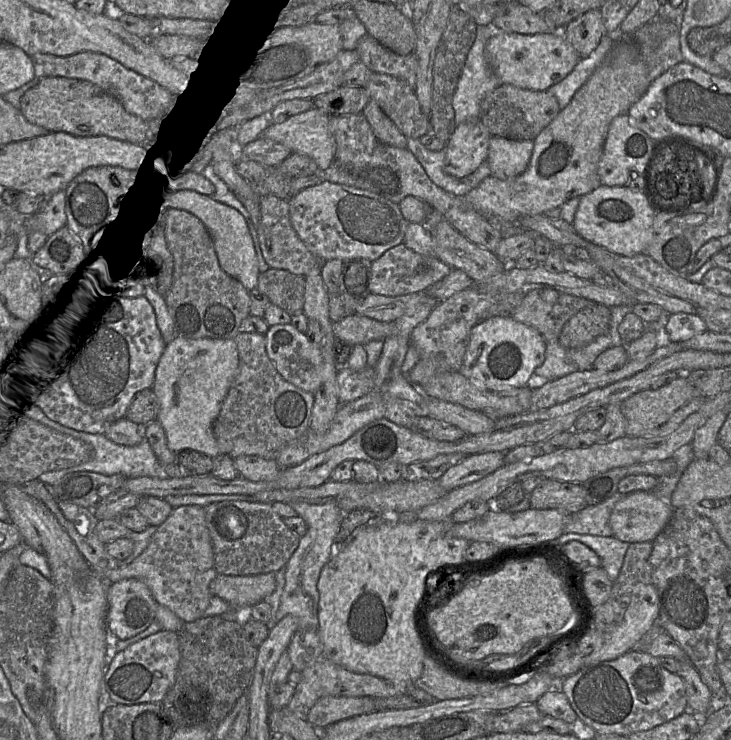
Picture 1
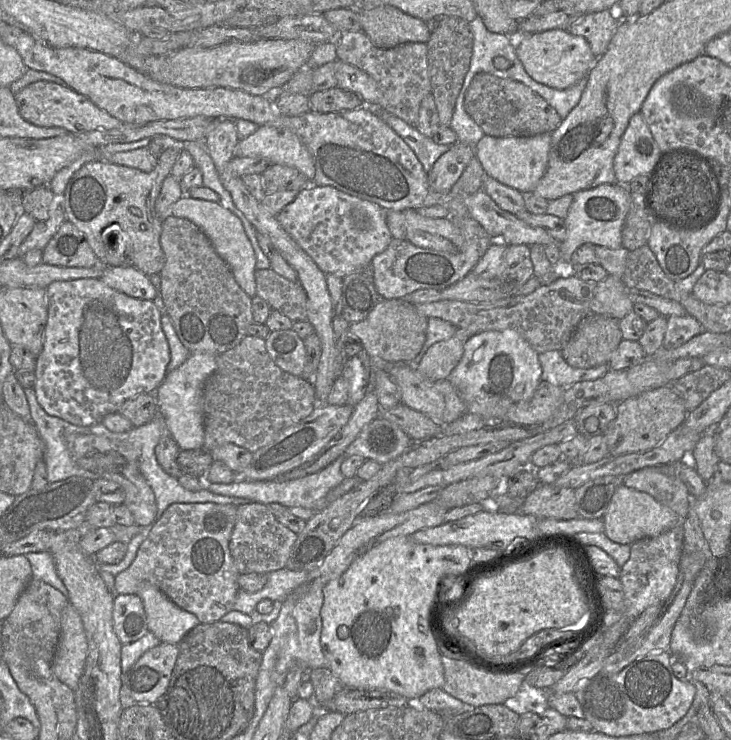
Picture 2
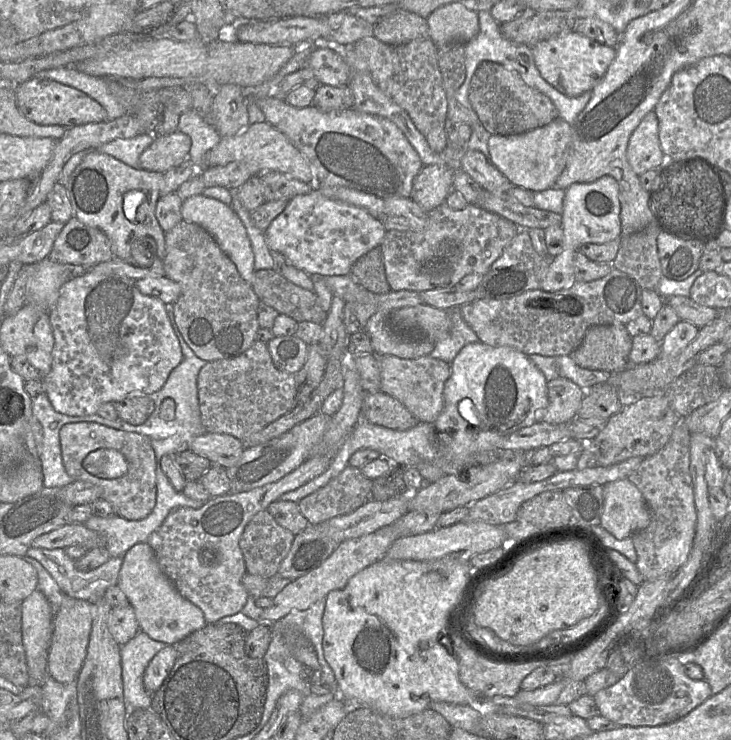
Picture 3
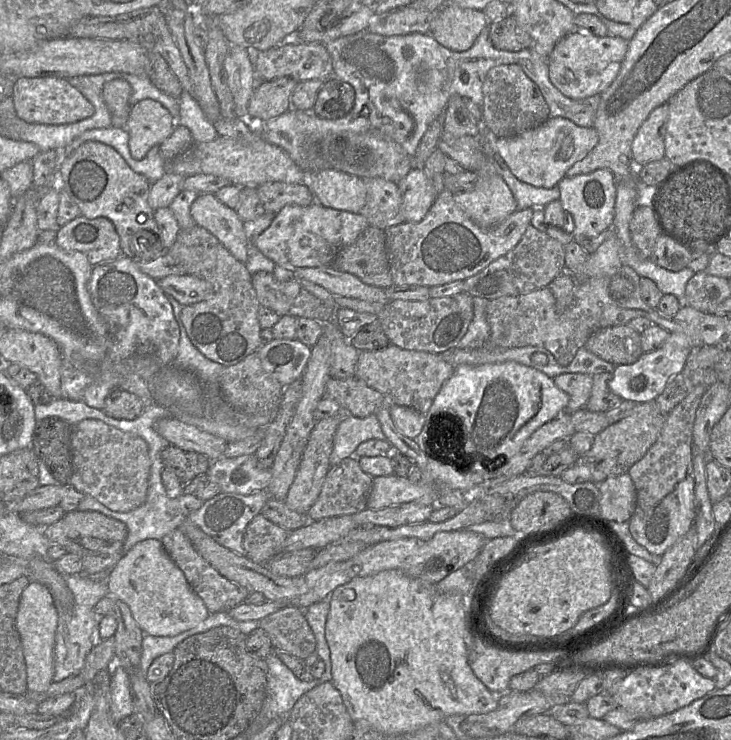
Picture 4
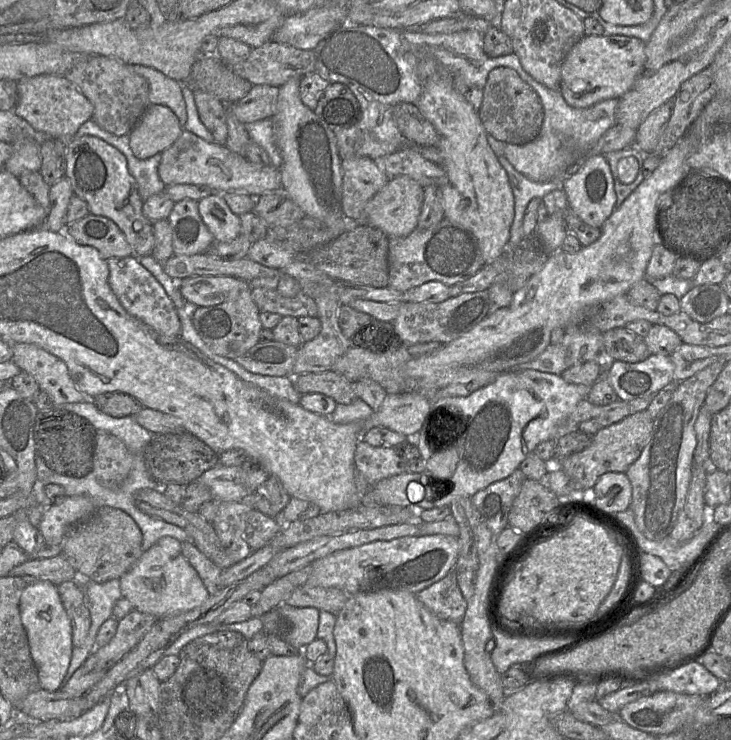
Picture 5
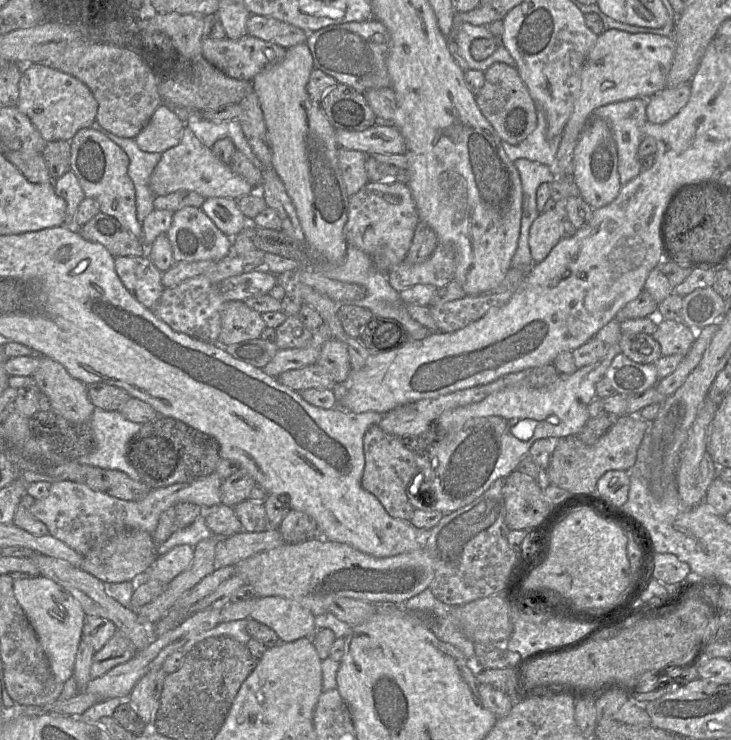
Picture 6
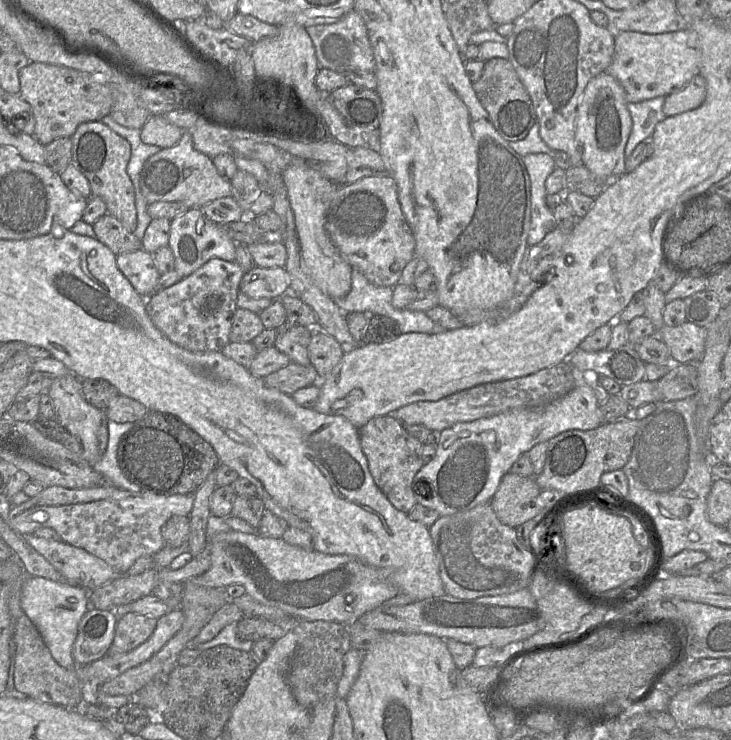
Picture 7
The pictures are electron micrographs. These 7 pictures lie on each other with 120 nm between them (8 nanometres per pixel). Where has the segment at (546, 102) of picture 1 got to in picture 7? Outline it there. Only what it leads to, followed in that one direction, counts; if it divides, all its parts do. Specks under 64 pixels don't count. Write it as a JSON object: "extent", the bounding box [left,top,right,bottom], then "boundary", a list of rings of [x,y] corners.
{"extent":[472,59,536,142],"boundary":[[[508,59],[487,60],[481,77],[472,87],[497,132],[508,142],[523,140],[536,122],[531,98]]]}

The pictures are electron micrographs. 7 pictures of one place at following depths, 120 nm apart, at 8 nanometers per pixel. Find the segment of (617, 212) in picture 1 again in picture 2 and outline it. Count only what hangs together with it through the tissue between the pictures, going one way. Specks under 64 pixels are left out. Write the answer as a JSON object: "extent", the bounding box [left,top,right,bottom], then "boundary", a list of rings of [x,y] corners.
{"extent":[553,184,631,275],"boundary":[[[601,184],[591,189],[578,191],[572,196],[572,203],[564,219],[566,238],[559,244],[559,262],[553,266],[559,268],[560,275],[563,270],[569,270],[573,253],[583,244],[612,250],[620,249],[622,228],[631,204],[629,184]]]}

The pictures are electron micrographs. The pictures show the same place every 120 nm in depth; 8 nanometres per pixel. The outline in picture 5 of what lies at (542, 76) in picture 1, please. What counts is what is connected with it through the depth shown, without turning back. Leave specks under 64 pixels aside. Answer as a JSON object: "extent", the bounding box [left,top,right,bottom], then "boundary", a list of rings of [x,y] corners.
{"extent":[559,35,646,108],"boundary":[[[622,35],[582,37],[568,52],[561,67],[559,90],[574,108],[589,108],[607,99],[619,99],[628,92],[643,71],[646,43]]]}

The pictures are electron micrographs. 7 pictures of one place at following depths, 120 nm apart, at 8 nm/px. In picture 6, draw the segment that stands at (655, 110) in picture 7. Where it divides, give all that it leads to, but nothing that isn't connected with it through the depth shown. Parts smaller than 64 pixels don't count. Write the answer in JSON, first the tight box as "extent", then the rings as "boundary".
{"extent":[593,98,647,186],"boundary":[[[635,98],[606,104],[593,113],[603,119],[611,129],[617,148],[621,186],[642,172],[637,152],[644,138],[642,128],[647,122],[647,105],[647,98]]]}

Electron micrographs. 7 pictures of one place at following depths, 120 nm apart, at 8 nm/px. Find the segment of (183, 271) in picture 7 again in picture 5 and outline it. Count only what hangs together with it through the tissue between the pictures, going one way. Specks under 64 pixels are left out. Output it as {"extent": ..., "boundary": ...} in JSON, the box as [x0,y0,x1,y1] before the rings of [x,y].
{"extent":[167,199,215,255],"boundary":[[[183,199],[176,202],[167,219],[172,229],[175,255],[195,255],[213,248],[215,239],[199,214],[198,201]]]}

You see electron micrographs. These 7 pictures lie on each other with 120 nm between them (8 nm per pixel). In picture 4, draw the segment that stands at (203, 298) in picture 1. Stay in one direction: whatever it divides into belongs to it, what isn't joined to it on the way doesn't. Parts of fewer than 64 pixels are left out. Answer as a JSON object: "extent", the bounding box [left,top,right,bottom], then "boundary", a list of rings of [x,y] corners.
{"extent":[165,224,261,366],"boundary":[[[197,224],[192,228],[180,230],[174,244],[165,253],[183,267],[183,273],[202,278],[214,287],[211,298],[182,308],[181,321],[193,345],[205,357],[223,366],[235,365],[257,351],[261,347],[261,327],[258,319],[260,304],[252,285],[252,275],[244,263],[238,261],[213,234]]]}

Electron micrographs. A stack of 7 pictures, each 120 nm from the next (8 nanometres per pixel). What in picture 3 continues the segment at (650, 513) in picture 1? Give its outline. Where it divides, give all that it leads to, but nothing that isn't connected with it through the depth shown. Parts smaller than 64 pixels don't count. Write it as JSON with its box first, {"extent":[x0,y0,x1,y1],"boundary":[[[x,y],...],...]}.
{"extent":[600,478,650,540],"boundary":[[[627,478],[605,485],[600,526],[622,540],[632,537],[650,523],[650,513],[639,489]]]}

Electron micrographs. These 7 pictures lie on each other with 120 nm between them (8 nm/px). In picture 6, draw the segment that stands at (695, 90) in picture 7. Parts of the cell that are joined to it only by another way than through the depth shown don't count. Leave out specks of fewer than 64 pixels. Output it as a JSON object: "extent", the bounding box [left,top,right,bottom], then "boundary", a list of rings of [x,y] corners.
{"extent":[647,83,691,124],"boundary":[[[690,83],[678,87],[665,87],[648,100],[647,122],[663,124],[672,119],[688,103],[691,95]]]}

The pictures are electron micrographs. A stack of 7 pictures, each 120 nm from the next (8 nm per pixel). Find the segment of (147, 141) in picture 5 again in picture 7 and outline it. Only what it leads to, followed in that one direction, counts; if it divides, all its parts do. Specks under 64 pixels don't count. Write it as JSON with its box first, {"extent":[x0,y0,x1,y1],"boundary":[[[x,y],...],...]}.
{"extent":[141,115,183,149],"boundary":[[[151,115],[141,128],[141,141],[156,145],[161,149],[175,146],[181,139],[183,130],[170,123],[164,115]]]}

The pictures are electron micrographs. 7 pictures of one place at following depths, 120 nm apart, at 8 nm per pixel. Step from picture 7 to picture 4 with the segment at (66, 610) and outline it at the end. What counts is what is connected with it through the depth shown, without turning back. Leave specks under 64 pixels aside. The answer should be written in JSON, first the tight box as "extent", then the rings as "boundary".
{"extent":[16,581,58,693],"boundary":[[[31,581],[22,592],[16,618],[27,671],[28,692],[44,693],[53,682],[57,625],[58,612],[52,594],[45,585]]]}

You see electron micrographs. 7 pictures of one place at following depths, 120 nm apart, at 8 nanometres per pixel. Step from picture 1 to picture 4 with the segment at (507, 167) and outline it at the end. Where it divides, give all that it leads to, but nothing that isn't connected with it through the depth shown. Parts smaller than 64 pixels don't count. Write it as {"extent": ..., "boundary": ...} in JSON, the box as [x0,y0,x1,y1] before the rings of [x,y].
{"extent":[497,118,597,188],"boundary":[[[549,118],[542,125],[517,136],[498,138],[497,149],[514,176],[538,188],[554,188],[566,177],[567,171],[584,159],[597,145],[594,128],[584,128],[562,118]]]}

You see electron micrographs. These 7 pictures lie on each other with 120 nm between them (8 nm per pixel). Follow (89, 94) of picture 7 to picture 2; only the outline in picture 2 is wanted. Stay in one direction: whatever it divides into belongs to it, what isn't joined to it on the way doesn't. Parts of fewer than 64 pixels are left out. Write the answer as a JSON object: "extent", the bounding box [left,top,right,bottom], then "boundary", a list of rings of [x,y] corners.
{"extent":[15,80,123,134],"boundary":[[[40,80],[24,87],[15,97],[22,118],[40,127],[61,127],[70,133],[80,134],[98,129],[110,130],[123,124],[66,84]]]}

